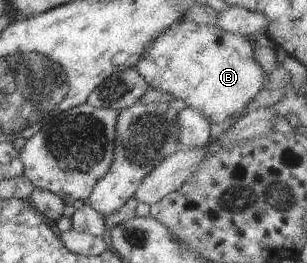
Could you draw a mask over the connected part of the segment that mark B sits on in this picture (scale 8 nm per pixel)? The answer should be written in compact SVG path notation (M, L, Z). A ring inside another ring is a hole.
M180 20L168 26L152 40L142 51L135 69L150 88L165 92L207 116L211 123L219 123L240 113L240 111L258 94L265 83L262 67L253 59L255 44L237 34L224 32L214 25L197 25Z

